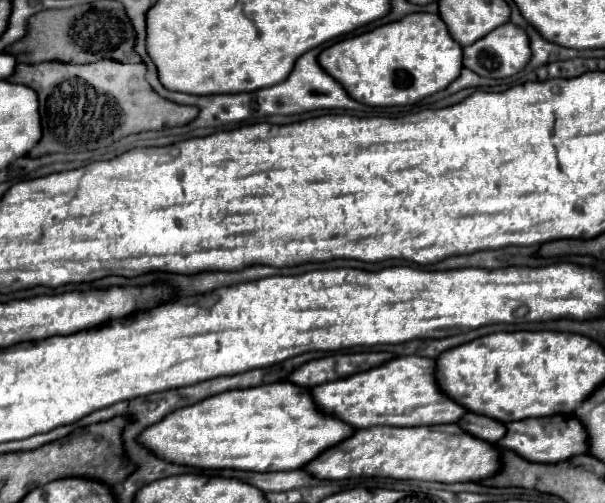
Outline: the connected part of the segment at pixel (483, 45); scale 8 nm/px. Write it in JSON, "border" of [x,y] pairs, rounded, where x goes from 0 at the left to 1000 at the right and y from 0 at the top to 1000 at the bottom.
{"border":[[[840,44],[836,52],[826,52],[823,60],[813,60],[803,76],[793,76],[780,91],[767,95],[767,131],[787,143],[790,151],[800,155],[840,155],[869,135],[869,127],[879,115],[879,95],[876,95],[876,76],[869,60],[850,52]]]}

